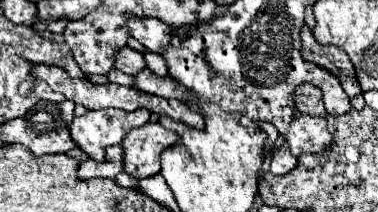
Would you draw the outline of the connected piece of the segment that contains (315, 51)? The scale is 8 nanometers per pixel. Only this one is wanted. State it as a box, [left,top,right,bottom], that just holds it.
[302,27,362,97]

